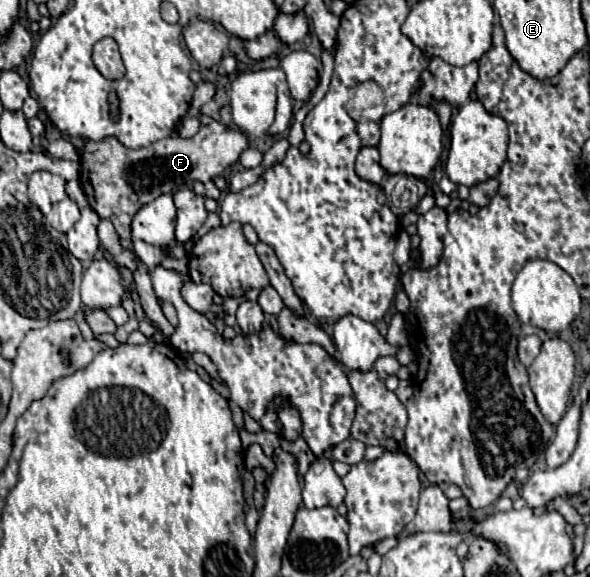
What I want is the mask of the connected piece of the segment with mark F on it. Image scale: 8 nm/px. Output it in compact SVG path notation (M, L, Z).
M201 116L201 130L193 138L169 136L137 150L125 148L115 138L105 138L103 142L85 140L81 182L99 218L111 220L121 242L131 248L131 218L141 206L161 194L175 194L177 190L191 188L193 182L207 182L209 178L221 176L247 148L249 138L243 130L233 130L211 116Z

